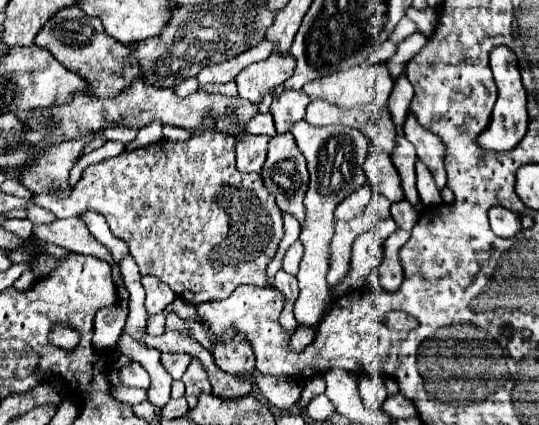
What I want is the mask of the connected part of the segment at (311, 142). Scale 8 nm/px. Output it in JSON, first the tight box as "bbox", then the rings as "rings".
{"bbox":[291,120,369,326],"rings":[[[305,120],[297,122],[291,128],[291,134],[295,136],[299,150],[307,160],[307,168],[311,176],[311,182],[305,194],[305,224],[299,236],[299,240],[303,242],[305,254],[297,274],[301,294],[295,302],[295,318],[299,324],[315,326],[331,306],[331,292],[325,282],[325,274],[329,270],[329,242],[333,238],[333,222],[335,222],[333,212],[343,198],[347,198],[351,192],[355,192],[367,182],[363,164],[367,158],[369,140],[355,128],[347,128],[347,126],[315,128]]]}

